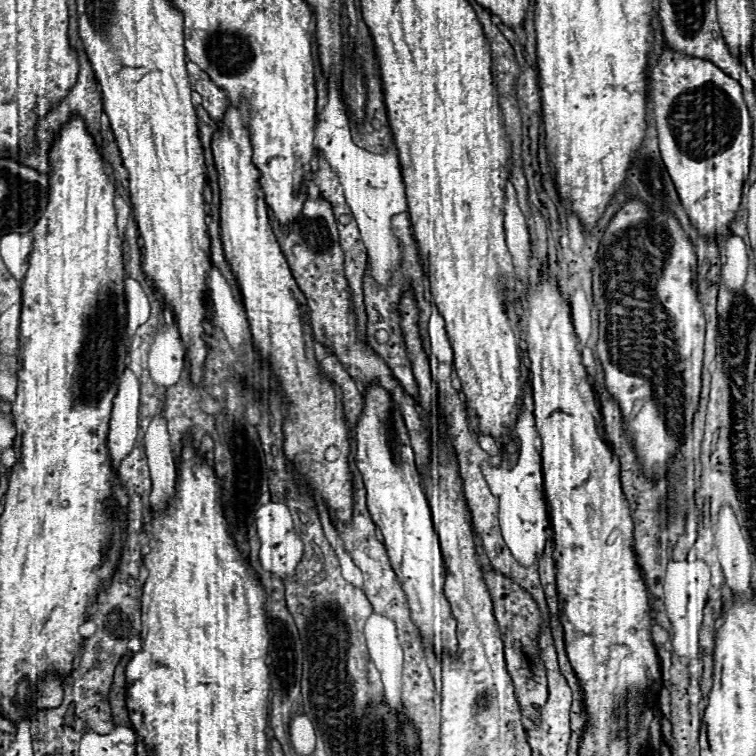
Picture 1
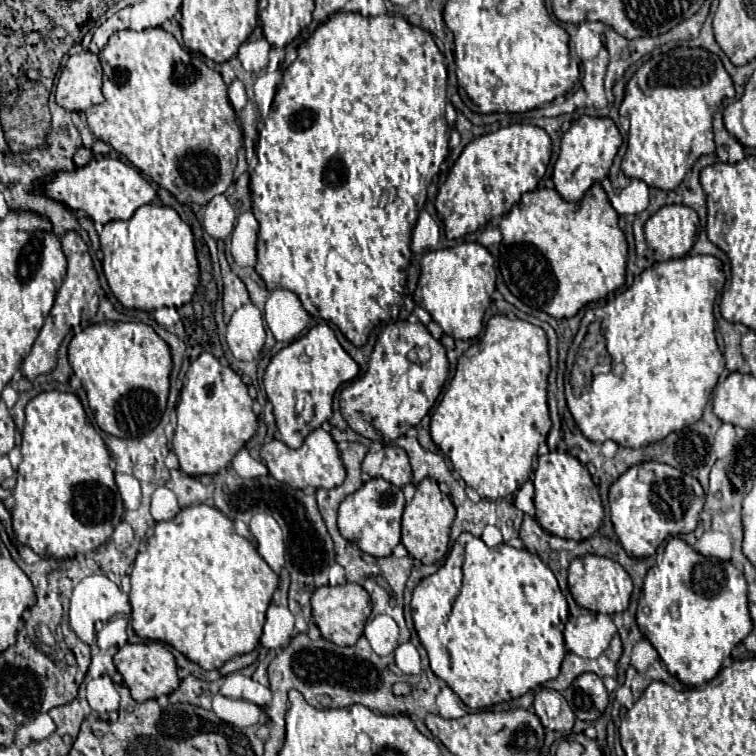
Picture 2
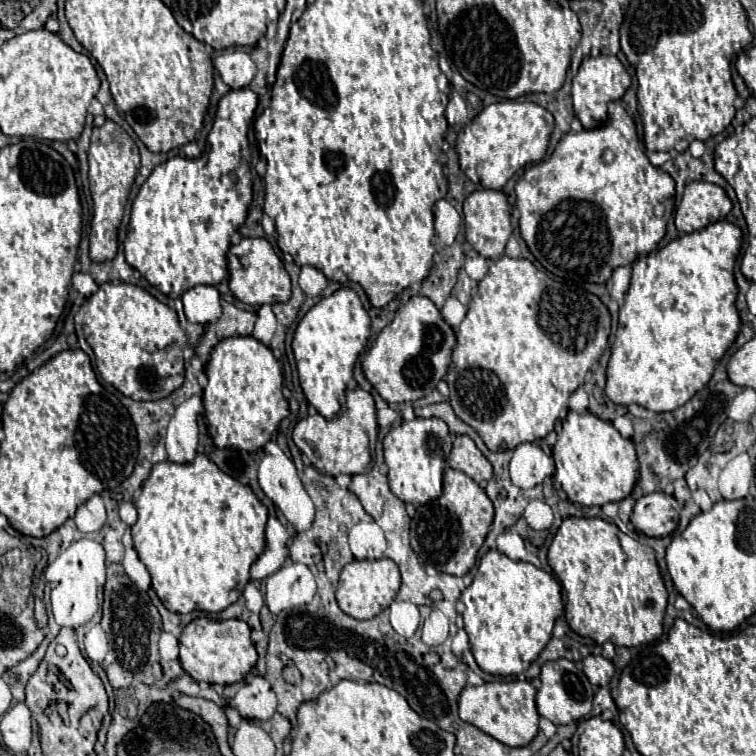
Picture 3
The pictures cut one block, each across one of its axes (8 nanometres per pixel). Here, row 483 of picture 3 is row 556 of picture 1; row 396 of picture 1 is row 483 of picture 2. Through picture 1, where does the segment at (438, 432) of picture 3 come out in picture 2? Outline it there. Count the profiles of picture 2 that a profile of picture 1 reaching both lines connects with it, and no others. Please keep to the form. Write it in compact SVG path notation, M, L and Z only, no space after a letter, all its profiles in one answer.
M370 478L362 484L360 490L344 498L338 510L338 530L350 542L356 542L360 550L370 556L384 558L390 556L394 546L400 542L400 522L404 512L404 494L402 488L390 484L384 478Z

